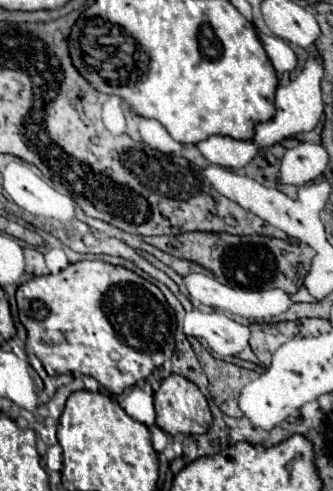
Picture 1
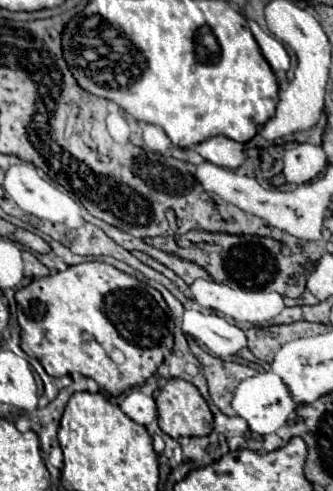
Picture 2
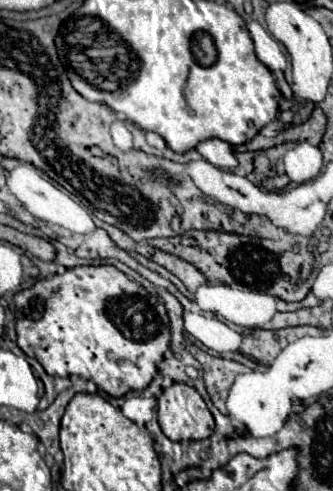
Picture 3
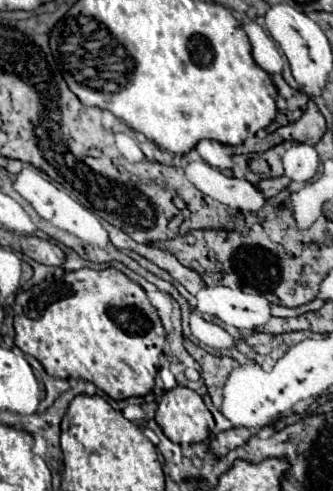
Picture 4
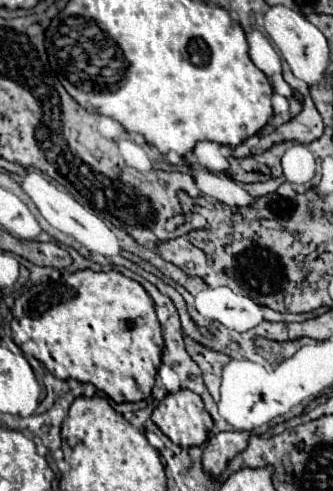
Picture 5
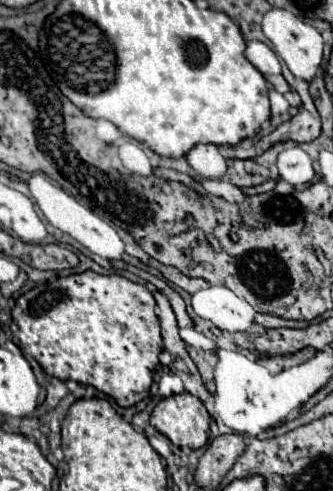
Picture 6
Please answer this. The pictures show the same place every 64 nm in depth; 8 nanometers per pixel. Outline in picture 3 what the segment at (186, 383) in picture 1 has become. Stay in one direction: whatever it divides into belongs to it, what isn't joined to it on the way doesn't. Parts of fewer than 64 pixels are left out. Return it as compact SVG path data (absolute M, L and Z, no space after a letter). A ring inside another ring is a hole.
M172 384L158 398L158 424L172 442L202 440L214 432L214 416L188 384Z

